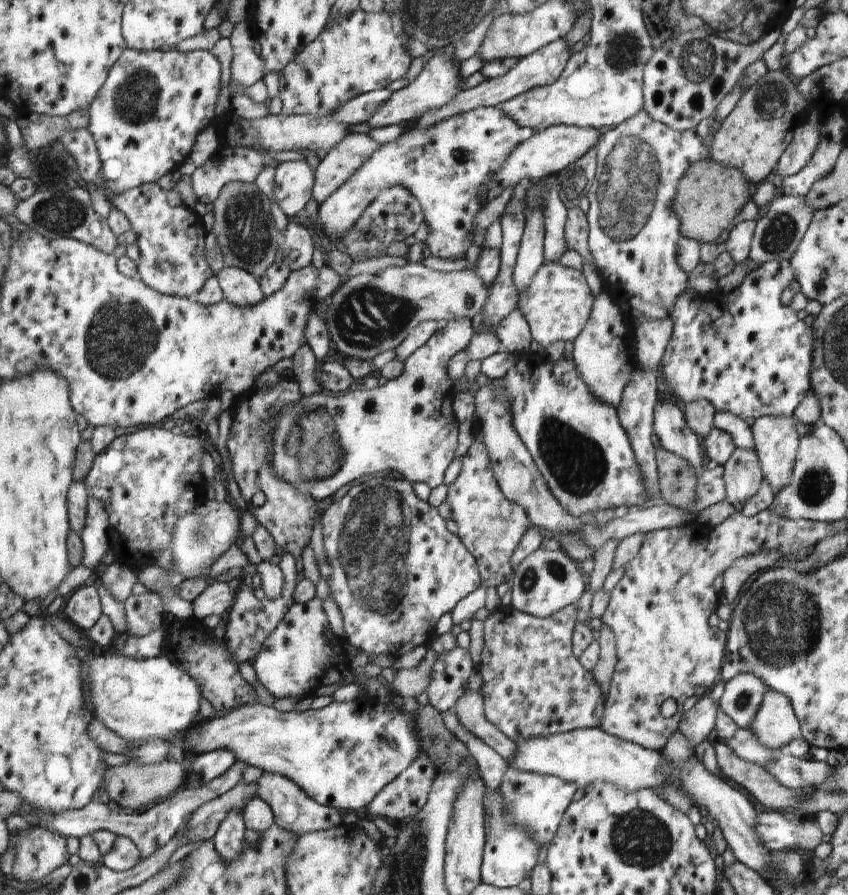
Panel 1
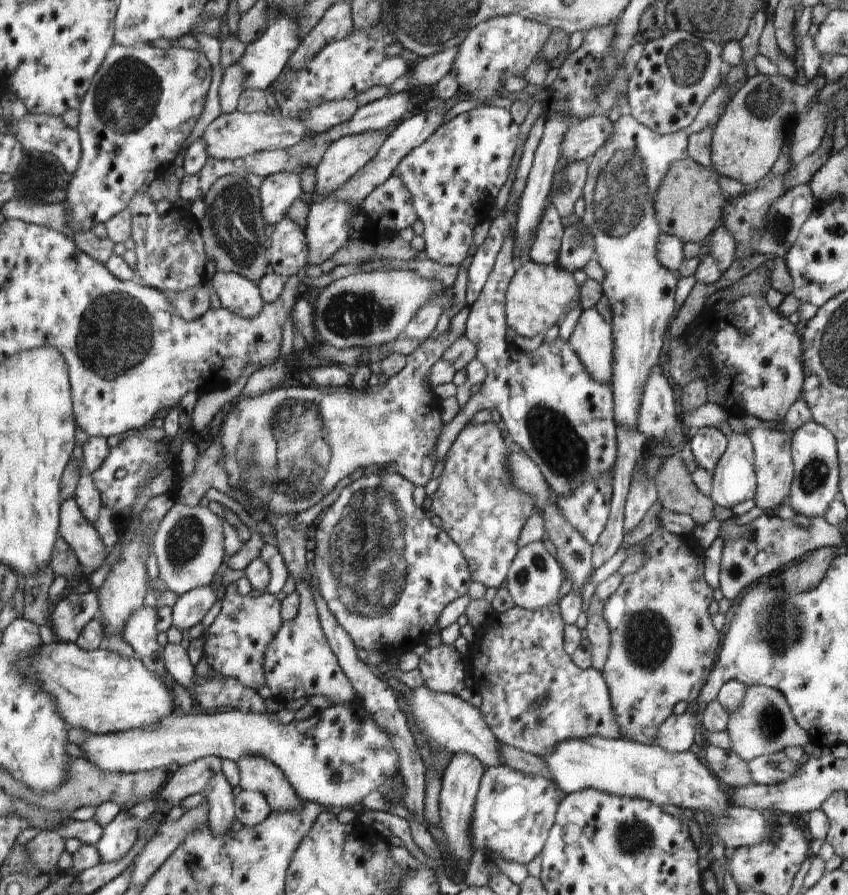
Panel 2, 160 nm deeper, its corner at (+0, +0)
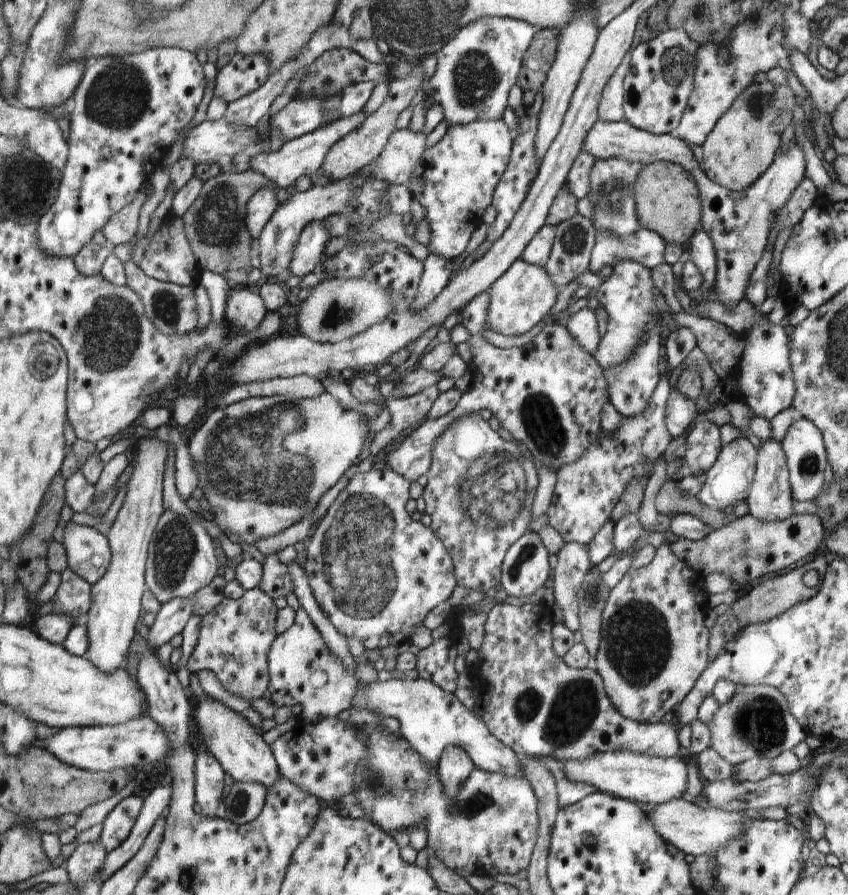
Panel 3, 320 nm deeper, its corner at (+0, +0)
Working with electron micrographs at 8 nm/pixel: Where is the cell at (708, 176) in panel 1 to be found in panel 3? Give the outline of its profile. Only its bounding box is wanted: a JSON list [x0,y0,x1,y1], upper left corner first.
[634,161,702,246]

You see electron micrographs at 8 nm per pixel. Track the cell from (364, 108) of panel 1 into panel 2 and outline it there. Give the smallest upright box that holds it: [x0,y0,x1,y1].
[301,99,358,135]

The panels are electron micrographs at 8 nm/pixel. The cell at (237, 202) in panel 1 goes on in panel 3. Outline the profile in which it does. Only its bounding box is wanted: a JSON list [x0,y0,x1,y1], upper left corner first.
[180,168,271,289]

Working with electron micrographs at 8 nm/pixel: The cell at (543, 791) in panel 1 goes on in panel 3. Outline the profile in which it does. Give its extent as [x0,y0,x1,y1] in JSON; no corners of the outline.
[356,725,539,877]

